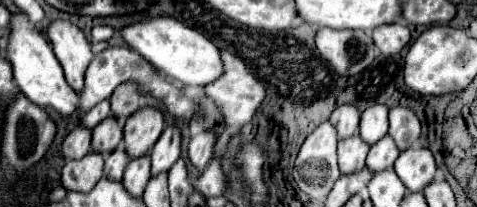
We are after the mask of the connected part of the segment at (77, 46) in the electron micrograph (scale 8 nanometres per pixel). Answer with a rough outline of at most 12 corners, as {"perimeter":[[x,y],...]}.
{"perimeter":[[52,19],[46,37],[68,85],[80,91],[94,57],[86,35]]}

